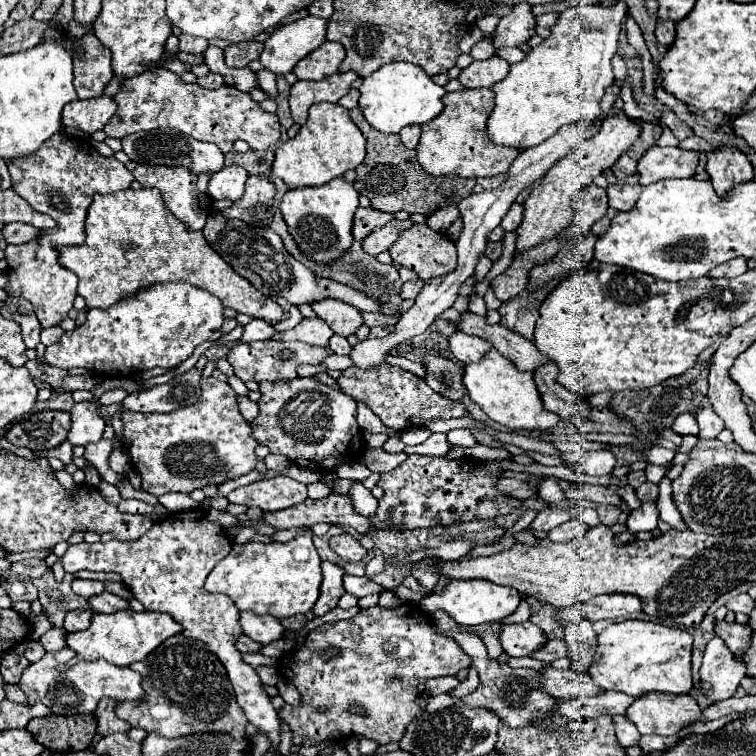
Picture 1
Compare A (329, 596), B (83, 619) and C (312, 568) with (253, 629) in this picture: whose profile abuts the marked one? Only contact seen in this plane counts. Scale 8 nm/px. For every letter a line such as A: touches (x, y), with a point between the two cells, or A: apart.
A: apart
B: apart
C: touches (261, 614)

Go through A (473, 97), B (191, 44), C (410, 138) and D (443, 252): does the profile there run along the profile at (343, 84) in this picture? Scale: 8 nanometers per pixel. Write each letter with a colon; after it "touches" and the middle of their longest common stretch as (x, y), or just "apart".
A: apart
B: apart
C: apart
D: apart

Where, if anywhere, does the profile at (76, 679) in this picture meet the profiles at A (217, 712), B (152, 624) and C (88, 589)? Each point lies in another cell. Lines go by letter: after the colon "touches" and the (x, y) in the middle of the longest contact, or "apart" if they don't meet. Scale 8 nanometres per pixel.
A: touches (140, 685)
B: touches (95, 659)
C: apart

